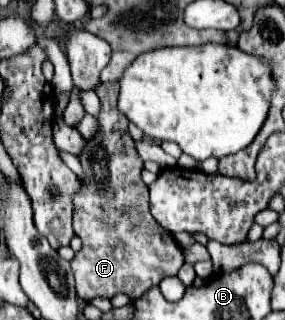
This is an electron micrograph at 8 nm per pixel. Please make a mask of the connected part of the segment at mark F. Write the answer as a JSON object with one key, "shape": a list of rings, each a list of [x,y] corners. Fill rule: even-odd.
{"shape":[[[118,83],[96,85],[96,95],[102,103],[100,129],[84,143],[80,155],[84,179],[74,195],[74,233],[82,239],[82,249],[72,259],[76,293],[84,301],[98,295],[110,299],[116,293],[140,297],[164,277],[178,273],[184,265],[182,247],[150,215],[148,185],[140,177],[144,161],[126,131],[126,119],[116,107]]]}

